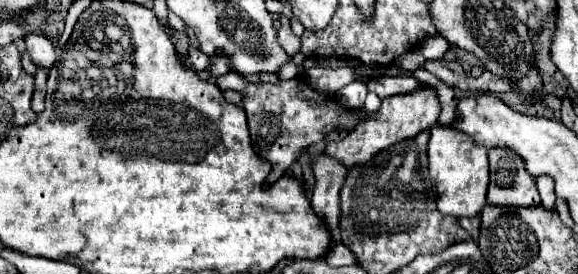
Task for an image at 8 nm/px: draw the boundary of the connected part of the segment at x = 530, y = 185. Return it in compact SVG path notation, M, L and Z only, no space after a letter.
M490 149L490 187L488 203L496 207L534 207L540 195L534 177L528 175L524 161L510 149Z

